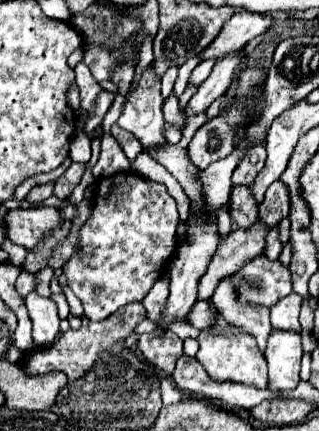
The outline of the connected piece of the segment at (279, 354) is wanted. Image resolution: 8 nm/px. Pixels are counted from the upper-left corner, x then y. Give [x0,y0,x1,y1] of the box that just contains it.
[266,330,300,390]

